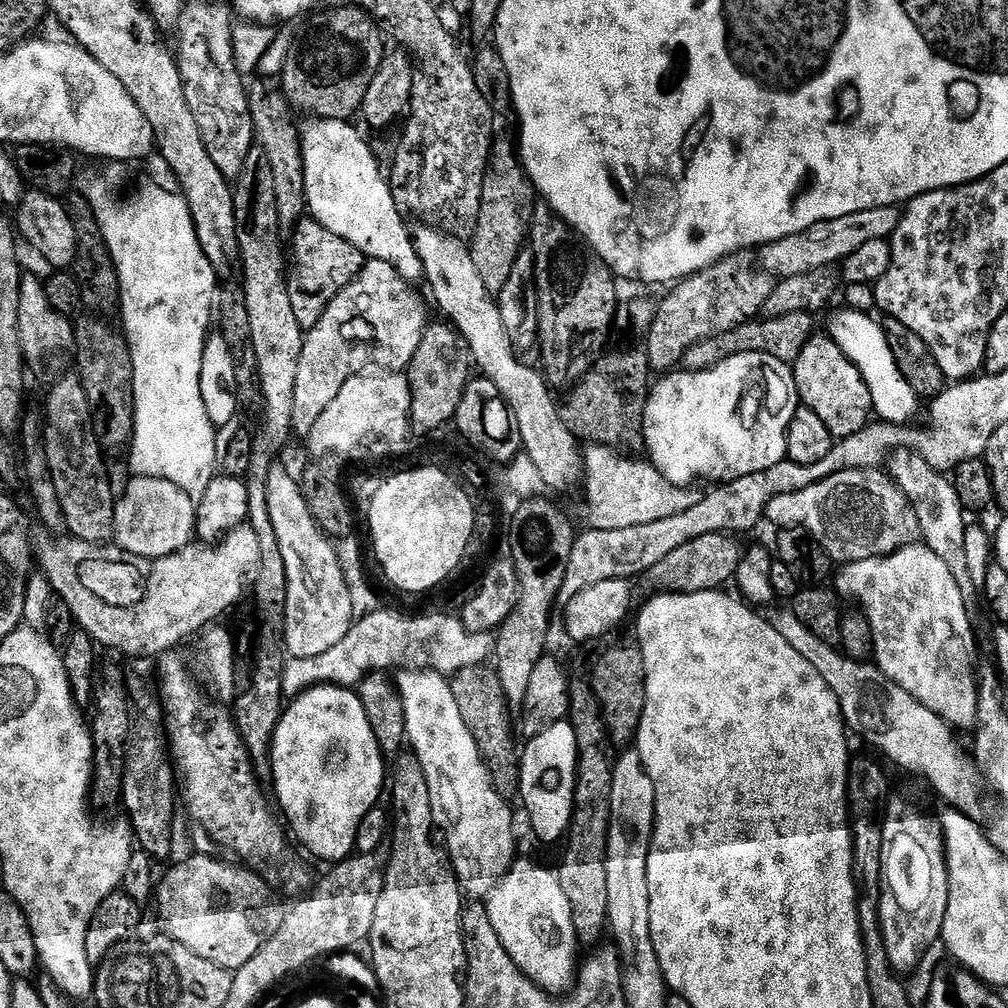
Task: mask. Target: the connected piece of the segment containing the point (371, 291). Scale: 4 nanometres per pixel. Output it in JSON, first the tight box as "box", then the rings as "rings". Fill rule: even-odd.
{"box":[321,257,430,369],"rings":[[[385,257],[368,258],[357,272],[355,280],[338,292],[326,307],[321,318],[324,320],[324,338],[340,334],[346,322],[362,321],[372,328],[372,344],[385,354],[396,356],[396,366],[406,369],[415,349],[420,345],[425,327],[430,323],[423,300],[413,291],[413,285],[399,274]]]}

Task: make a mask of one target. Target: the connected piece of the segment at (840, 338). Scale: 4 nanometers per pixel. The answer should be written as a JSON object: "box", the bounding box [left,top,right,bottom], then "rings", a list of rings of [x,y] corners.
{"box":[824,308,918,424],"rings":[[[842,308],[829,314],[824,330],[842,350],[844,356],[859,370],[860,377],[866,382],[873,413],[881,421],[892,424],[911,423],[918,412],[918,397],[914,390],[906,385],[891,351],[890,338],[886,336],[883,328],[872,317],[858,310]]]}

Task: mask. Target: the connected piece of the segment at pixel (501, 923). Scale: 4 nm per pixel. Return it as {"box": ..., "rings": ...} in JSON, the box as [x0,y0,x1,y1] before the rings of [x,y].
{"box":[486,859,578,994],"rings":[[[517,859],[492,893],[490,903],[486,908],[490,924],[508,959],[514,961],[537,988],[549,994],[564,994],[560,992],[567,988],[569,991],[578,975],[578,941],[572,925],[572,904],[566,902],[566,894],[562,894],[557,873]]]}

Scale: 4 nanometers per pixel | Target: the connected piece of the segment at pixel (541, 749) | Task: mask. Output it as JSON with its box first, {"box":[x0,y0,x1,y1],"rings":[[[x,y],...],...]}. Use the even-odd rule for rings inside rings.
{"box":[519,722,578,844],"rings":[[[568,722],[559,723],[552,730],[527,741],[526,748],[520,756],[519,803],[524,803],[524,812],[538,839],[548,844],[555,840],[563,841],[569,831],[576,802],[578,751],[573,725]]]}

